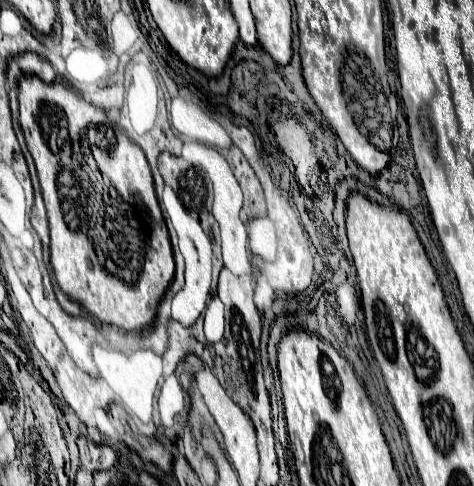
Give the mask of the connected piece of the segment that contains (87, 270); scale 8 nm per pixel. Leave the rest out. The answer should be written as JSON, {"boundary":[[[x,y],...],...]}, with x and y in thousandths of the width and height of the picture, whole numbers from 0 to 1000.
{"boundary":[[[262,270],[245,274],[245,298],[211,311],[198,319],[207,348],[215,360],[232,368],[249,401],[278,426],[278,451],[283,467],[291,475],[291,488],[300,488],[300,500],[308,500],[308,541],[304,562],[287,578],[287,595],[257,574],[236,570],[224,562],[207,541],[198,545],[198,508],[186,496],[181,484],[165,484],[148,475],[135,459],[135,442],[127,430],[127,405],[118,393],[118,360],[122,360],[122,327],[110,323],[97,331],[97,323],[76,319],[72,331],[80,331],[80,368],[89,385],[93,422],[101,434],[101,463],[105,463],[105,541],[114,553],[114,570],[127,586],[127,595],[160,623],[169,623],[186,644],[194,644],[211,665],[245,669],[262,681],[295,681],[300,673],[316,669],[329,652],[329,632],[350,603],[363,570],[367,570],[367,529],[363,529],[363,504],[354,488],[354,471],[346,459],[346,447],[333,426],[333,409],[325,397],[325,372],[312,344],[312,331],[304,327],[304,311],[278,294]]]}

